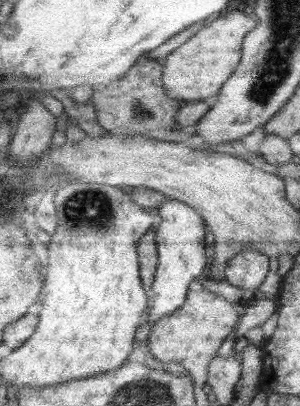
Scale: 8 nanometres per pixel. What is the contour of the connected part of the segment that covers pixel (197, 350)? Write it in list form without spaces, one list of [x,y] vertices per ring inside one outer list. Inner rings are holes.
[[[208,285],[199,295],[191,291],[187,303],[171,316],[163,317],[152,325],[148,335],[148,350],[163,364],[174,361],[186,367],[197,388],[203,387],[207,384],[208,369],[217,356],[217,351],[223,347],[223,343],[231,340],[231,335],[236,330],[241,317],[240,309],[228,298],[213,293]]]

